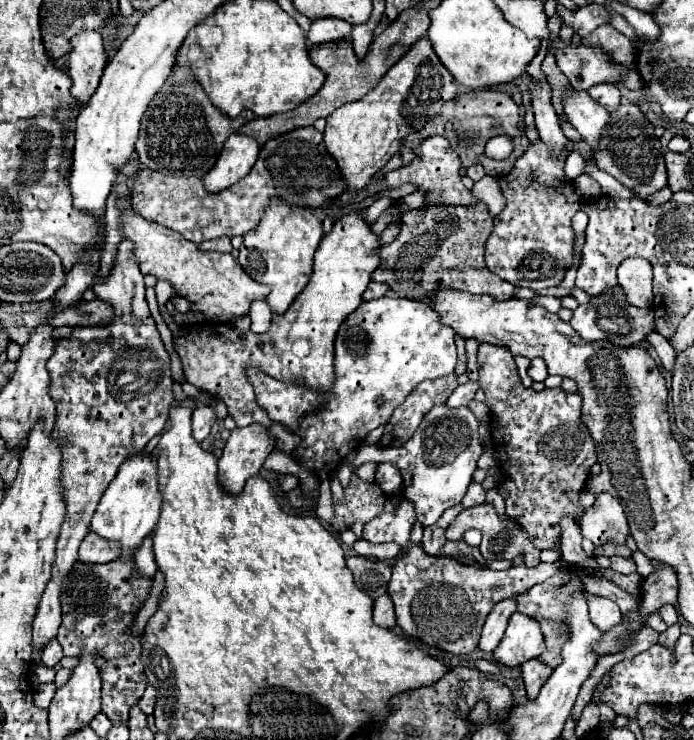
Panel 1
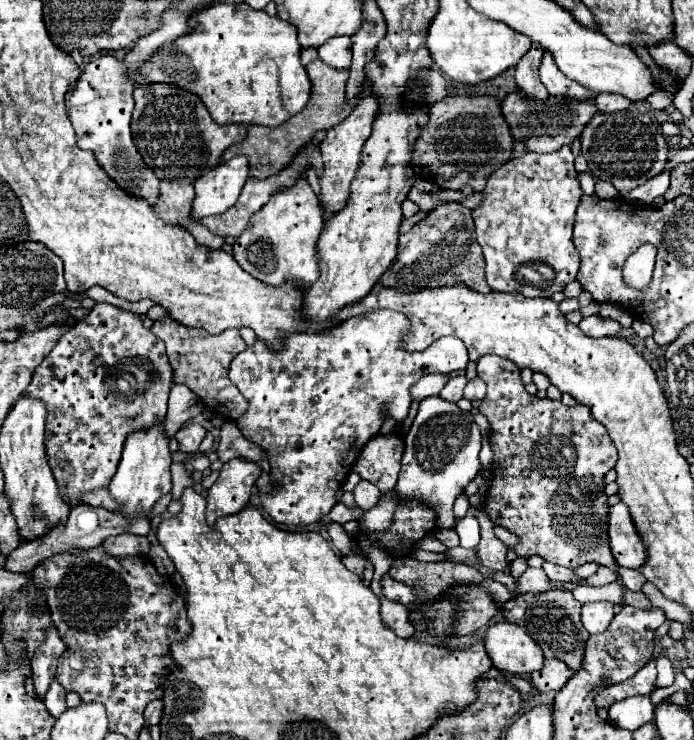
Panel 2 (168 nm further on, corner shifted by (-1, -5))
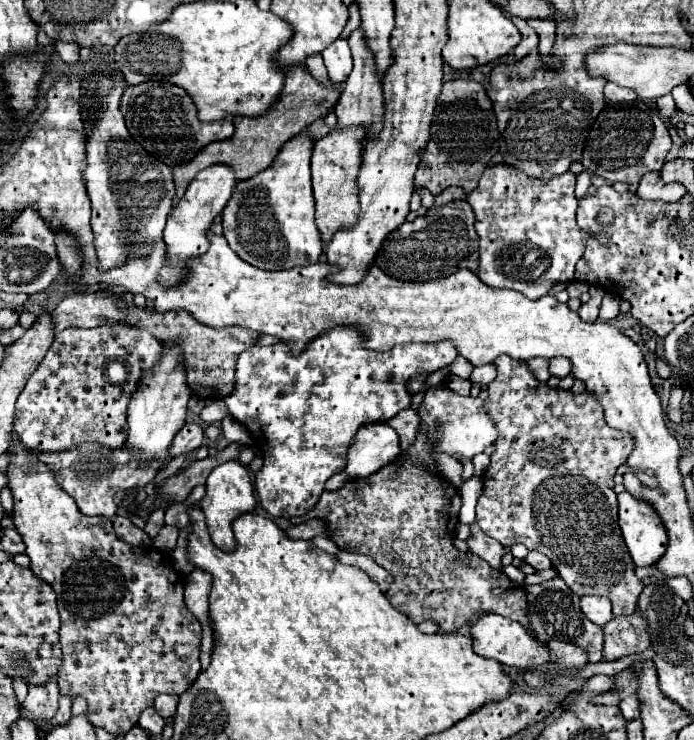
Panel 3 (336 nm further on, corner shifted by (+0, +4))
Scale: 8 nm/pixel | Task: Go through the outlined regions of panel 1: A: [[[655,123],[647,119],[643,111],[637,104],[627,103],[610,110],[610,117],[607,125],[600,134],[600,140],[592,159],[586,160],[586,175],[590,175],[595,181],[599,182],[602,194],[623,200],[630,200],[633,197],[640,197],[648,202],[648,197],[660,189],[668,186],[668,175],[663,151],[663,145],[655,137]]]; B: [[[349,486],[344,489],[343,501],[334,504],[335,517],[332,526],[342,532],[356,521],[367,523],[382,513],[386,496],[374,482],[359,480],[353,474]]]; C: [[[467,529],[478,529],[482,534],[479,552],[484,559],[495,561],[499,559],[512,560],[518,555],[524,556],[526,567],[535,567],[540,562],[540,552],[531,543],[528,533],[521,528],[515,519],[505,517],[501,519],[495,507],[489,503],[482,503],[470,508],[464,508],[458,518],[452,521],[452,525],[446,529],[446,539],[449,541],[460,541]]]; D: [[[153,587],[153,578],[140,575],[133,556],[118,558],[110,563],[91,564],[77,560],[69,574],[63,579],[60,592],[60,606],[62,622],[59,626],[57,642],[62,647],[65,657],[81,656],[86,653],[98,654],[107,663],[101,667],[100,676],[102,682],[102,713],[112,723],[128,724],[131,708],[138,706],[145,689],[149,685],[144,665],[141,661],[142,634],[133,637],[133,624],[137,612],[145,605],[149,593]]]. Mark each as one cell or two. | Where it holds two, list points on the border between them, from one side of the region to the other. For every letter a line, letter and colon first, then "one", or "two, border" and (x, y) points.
A: two, border (591, 159), (602, 170), (625, 184), (635, 195)
B: one
C: one
D: one

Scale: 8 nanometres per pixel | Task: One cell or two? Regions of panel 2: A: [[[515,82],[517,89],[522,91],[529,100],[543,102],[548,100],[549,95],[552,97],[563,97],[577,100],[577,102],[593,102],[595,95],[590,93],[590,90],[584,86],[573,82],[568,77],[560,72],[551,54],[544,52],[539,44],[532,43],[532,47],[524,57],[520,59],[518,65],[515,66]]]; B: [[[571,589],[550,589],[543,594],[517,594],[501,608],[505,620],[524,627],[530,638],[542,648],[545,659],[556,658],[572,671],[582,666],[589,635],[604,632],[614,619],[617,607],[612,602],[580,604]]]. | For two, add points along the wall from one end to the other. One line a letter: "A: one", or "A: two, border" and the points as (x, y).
A: two, border (544, 52), (538, 67), (538, 75), (544, 89), (549, 94)
B: two, border (582, 605), (580, 619), (583, 627), (589, 634)

